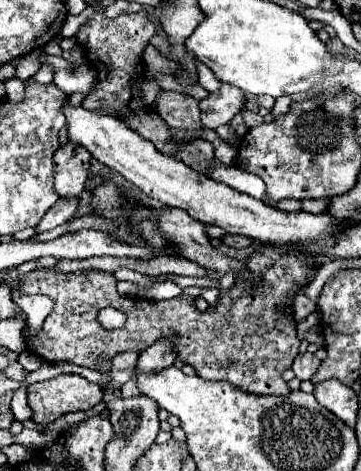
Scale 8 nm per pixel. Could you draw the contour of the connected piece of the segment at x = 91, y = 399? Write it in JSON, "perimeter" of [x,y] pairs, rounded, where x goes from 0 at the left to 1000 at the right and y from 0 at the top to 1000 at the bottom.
{"perimeter":[[[166,794],[78,820],[78,862],[100,900],[139,900],[188,875],[249,870],[283,854],[283,841],[288,824],[277,815],[244,811],[216,794]]]}

